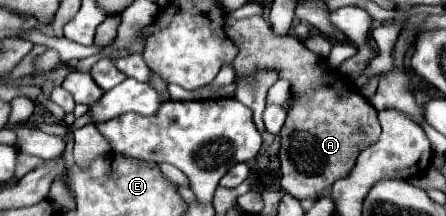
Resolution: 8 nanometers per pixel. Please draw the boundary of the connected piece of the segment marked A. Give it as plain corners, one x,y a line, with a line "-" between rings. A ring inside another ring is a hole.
225,17
227,35
239,45
239,55
233,61
235,75
253,75
261,69
279,73
279,79
291,83
291,95
297,99
297,83
307,83
299,93
297,105
287,113
281,129
281,187
297,199
317,197
325,193
337,179
349,175
355,167
361,149
373,145
381,135
377,111
357,91
345,87
345,81
329,73
323,57
317,57
293,35
277,35
271,25
261,17
233,19
-
321,61
321,63
319,63

